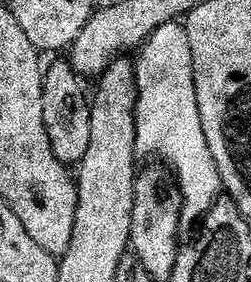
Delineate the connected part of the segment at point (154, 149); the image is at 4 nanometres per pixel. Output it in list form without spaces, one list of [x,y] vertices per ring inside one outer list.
[[[174,22],[167,26],[159,26],[150,34],[148,40],[145,41],[140,49],[139,55],[136,57],[135,67],[137,70],[137,109],[135,110],[135,126],[137,127],[137,151],[142,157],[153,156],[158,161],[164,162],[171,169],[174,176],[177,177],[177,184],[181,187],[181,222],[182,225],[196,225],[204,220],[206,214],[213,209],[213,205],[217,203],[222,195],[221,175],[215,166],[215,158],[211,158],[211,150],[207,146],[207,138],[203,134],[203,122],[199,118],[199,106],[195,98],[195,78],[193,77],[193,63],[191,62],[191,42],[185,33],[185,25],[181,22]]]

